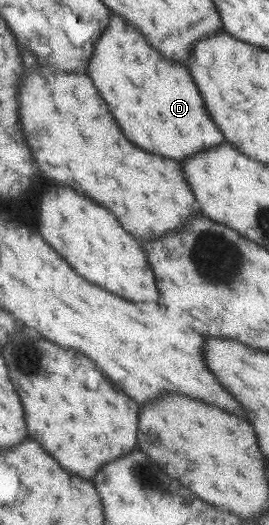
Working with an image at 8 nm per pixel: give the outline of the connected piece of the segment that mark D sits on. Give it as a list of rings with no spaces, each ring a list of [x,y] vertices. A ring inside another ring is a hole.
[[[110,16],[108,28],[94,46],[88,62],[88,76],[124,138],[148,154],[180,162],[192,154],[208,150],[206,146],[218,146],[224,142],[222,134],[208,118],[190,74],[178,64],[164,62],[164,58],[160,58],[160,54],[156,54],[156,50],[132,30],[132,26],[126,26],[116,16]]]

